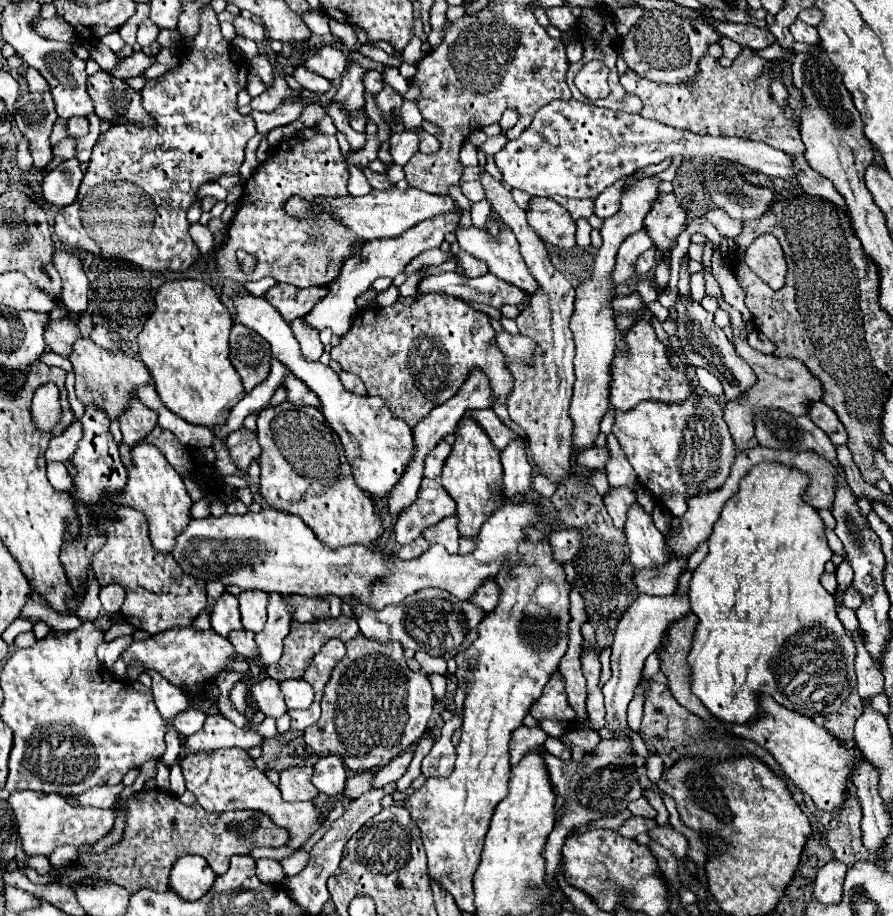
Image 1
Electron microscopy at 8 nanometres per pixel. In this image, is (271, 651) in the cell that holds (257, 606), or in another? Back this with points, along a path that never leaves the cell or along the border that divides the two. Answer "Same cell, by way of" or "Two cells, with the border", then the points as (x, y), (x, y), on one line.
Two cells, with the border (255, 633), (261, 632), (261, 630), (265, 627), (265, 622), (267, 621), (267, 606), (269, 603), (270, 593)

